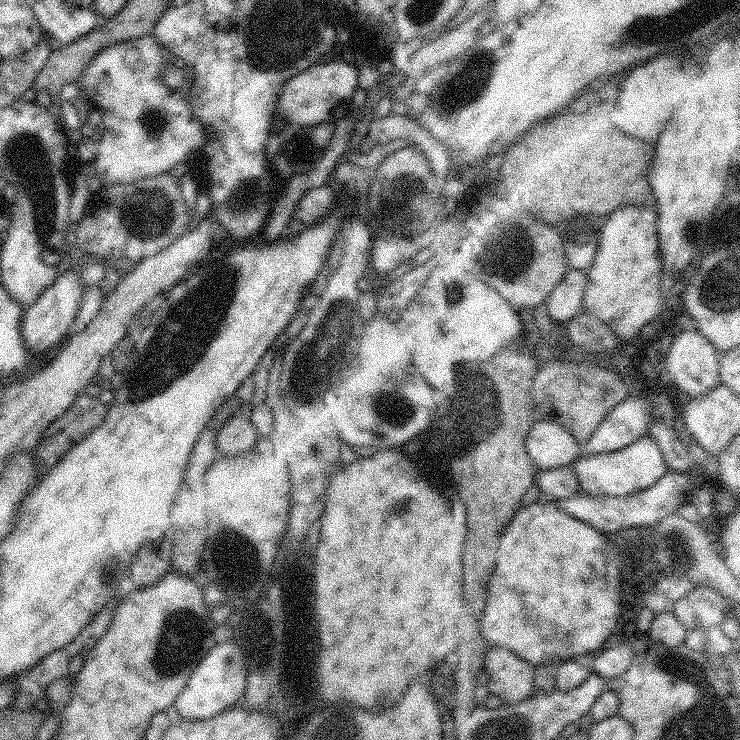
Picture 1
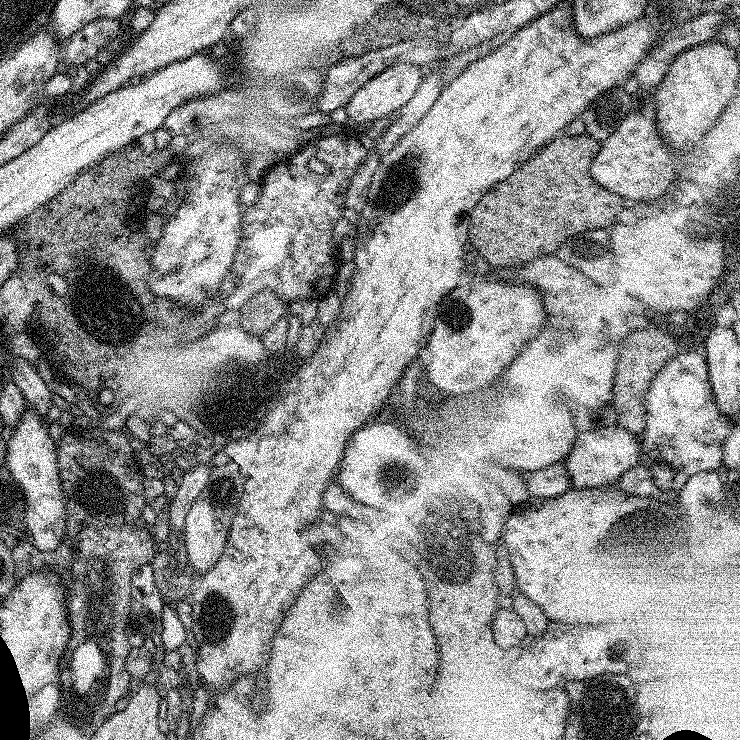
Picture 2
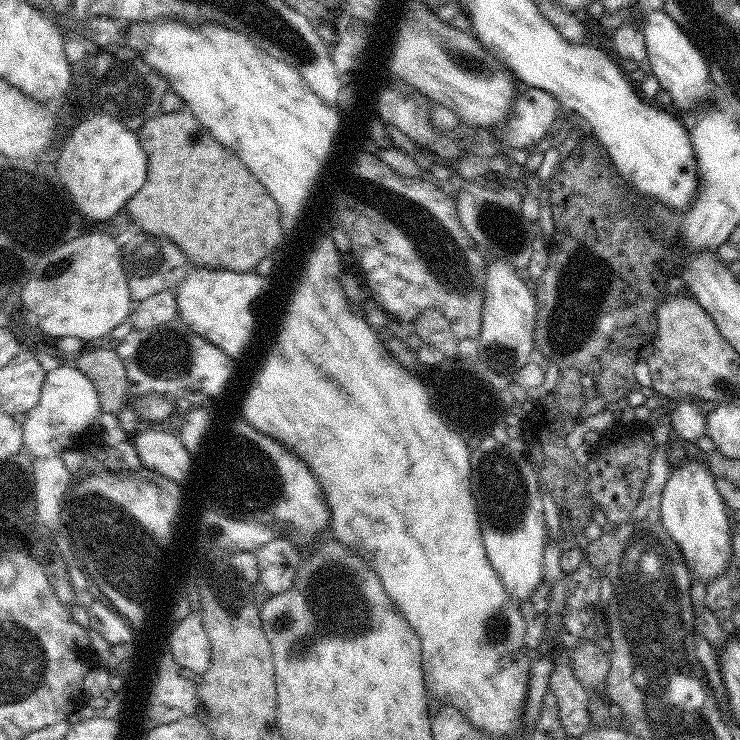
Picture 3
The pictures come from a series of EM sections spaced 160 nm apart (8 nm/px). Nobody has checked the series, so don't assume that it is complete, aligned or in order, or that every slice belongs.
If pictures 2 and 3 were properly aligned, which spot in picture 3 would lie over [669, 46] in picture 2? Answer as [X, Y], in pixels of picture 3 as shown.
[53, 14]

